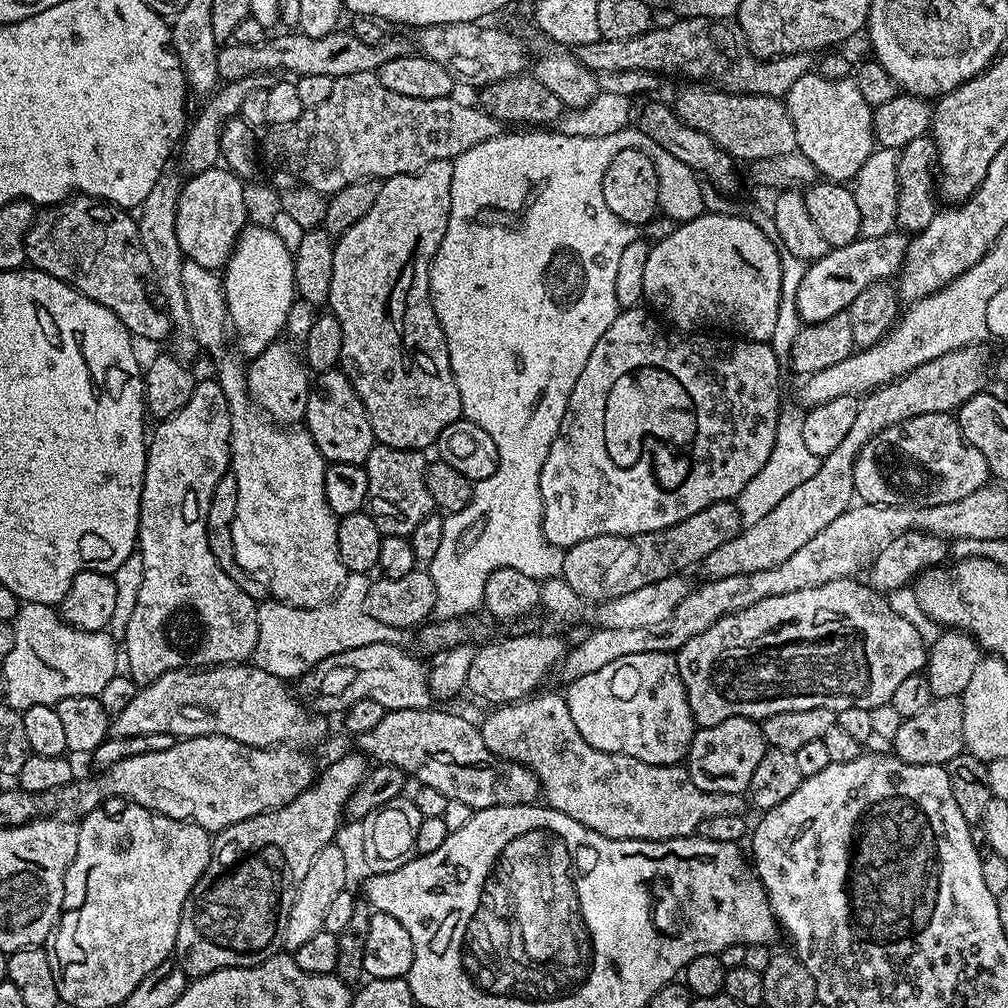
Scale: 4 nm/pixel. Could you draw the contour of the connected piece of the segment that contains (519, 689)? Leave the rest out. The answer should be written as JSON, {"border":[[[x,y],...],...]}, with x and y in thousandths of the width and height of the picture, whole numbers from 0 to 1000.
{"border":[[[504,631],[501,635],[492,635],[489,639],[475,640],[470,649],[470,657],[466,657],[463,686],[469,687],[476,694],[485,694],[485,699],[510,698],[514,694],[527,691],[532,683],[544,671],[544,666],[551,664],[562,650],[562,639],[552,631]]]}

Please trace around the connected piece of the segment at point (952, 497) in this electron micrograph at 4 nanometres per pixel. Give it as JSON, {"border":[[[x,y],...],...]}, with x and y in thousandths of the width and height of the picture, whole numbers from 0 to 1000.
{"border":[[[938,409],[911,411],[882,425],[876,425],[849,449],[845,469],[848,491],[856,499],[891,500],[898,504],[922,504],[935,502],[935,498],[950,498],[952,494],[958,494],[958,490],[966,490],[966,486],[977,483],[982,476],[978,454],[974,454],[974,450],[970,450],[970,446],[966,446],[966,442],[962,442],[957,437],[951,416]]]}

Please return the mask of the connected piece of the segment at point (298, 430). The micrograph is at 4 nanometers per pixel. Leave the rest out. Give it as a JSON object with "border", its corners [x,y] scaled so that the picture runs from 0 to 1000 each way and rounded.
{"border":[[[222,353],[214,361],[212,376],[220,383],[220,391],[224,391],[226,406],[230,412],[230,450],[228,453],[228,471],[234,475],[234,489],[236,490],[236,502],[232,506],[232,518],[230,519],[230,539],[228,547],[234,555],[234,560],[242,567],[247,567],[260,582],[267,588],[269,594],[278,596],[279,599],[287,599],[293,603],[318,603],[326,595],[334,590],[333,586],[341,579],[343,564],[339,554],[335,550],[335,528],[333,517],[335,513],[329,509],[327,502],[323,498],[321,490],[321,465],[323,457],[320,450],[312,442],[305,427],[298,423],[279,423],[263,415],[246,396],[246,375],[243,362],[237,361],[230,353]]]}

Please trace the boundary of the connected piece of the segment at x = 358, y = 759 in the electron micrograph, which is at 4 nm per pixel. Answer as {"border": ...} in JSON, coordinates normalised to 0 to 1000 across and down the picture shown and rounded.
{"border":[[[348,745],[335,751],[322,766],[320,763],[311,778],[296,788],[296,792],[292,792],[292,796],[273,802],[271,806],[244,812],[213,826],[210,850],[200,871],[196,871],[194,876],[197,883],[185,891],[177,915],[173,952],[184,968],[202,968],[217,960],[247,960],[259,956],[275,943],[282,932],[284,898],[293,886],[294,878],[300,875],[300,871],[304,871],[304,863],[308,863],[308,855],[312,855],[315,846],[334,832],[337,809],[342,809],[346,792],[367,765],[366,755],[356,745]]]}

